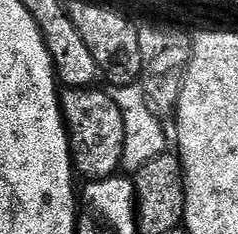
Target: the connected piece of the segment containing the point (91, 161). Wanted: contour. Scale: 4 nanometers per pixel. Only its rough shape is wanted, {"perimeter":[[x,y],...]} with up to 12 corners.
{"perimeter":[[73,86],[59,96],[80,179],[123,165],[125,120],[114,97]]}

